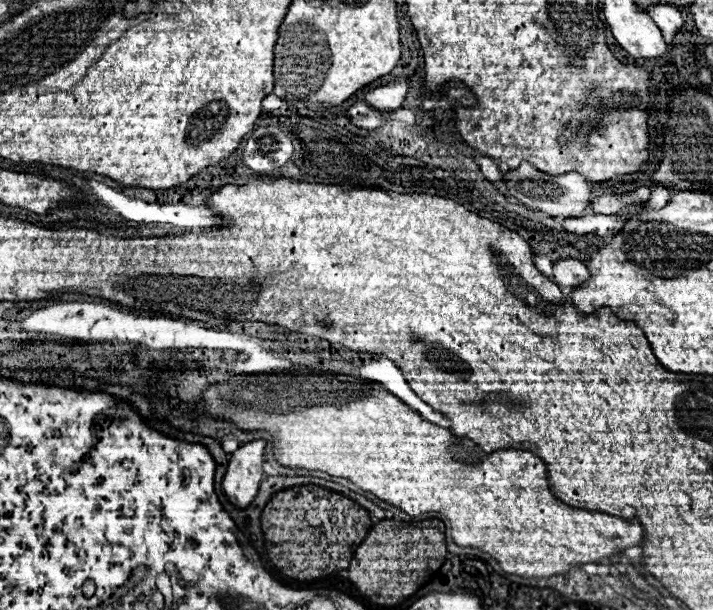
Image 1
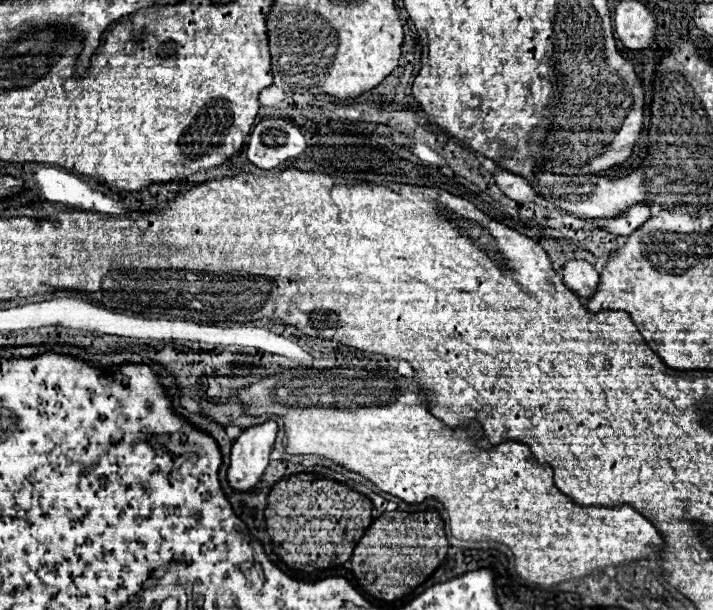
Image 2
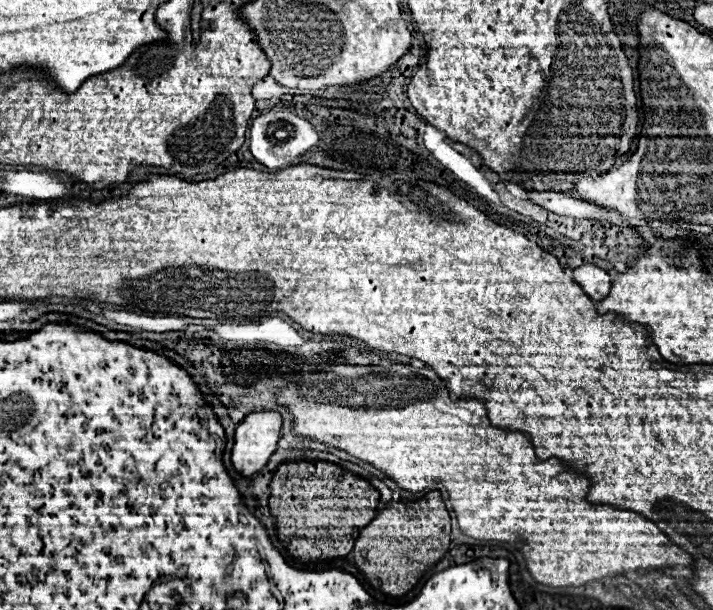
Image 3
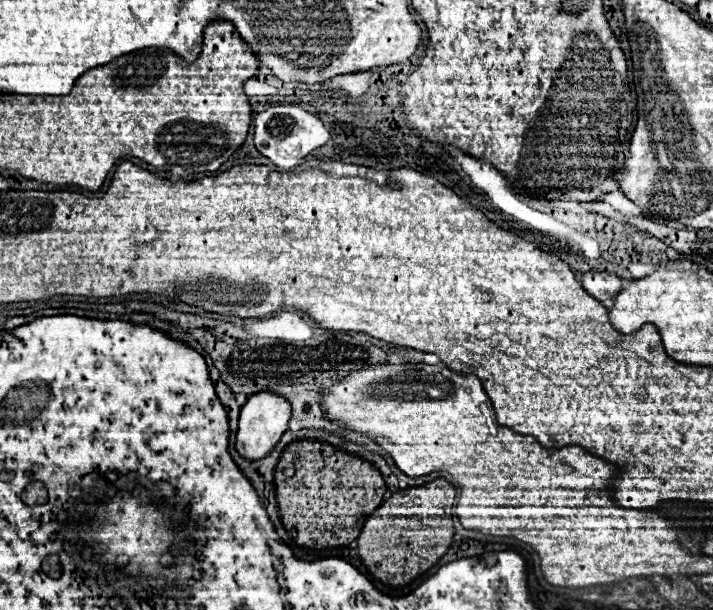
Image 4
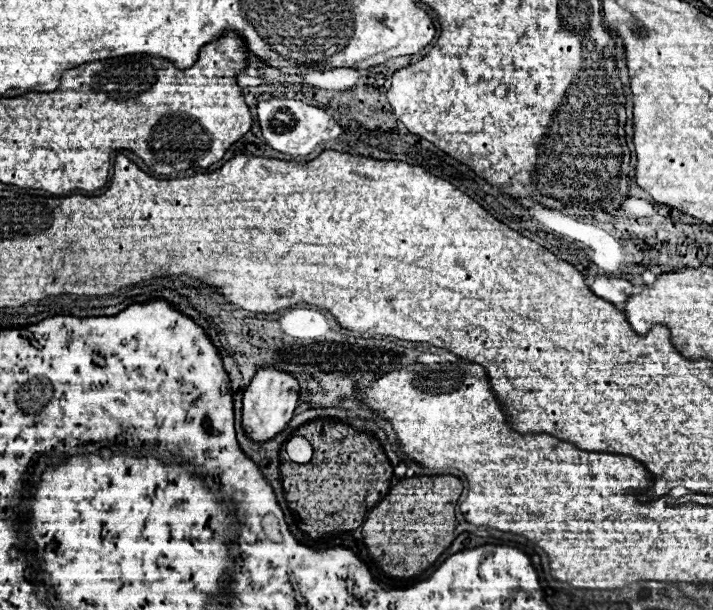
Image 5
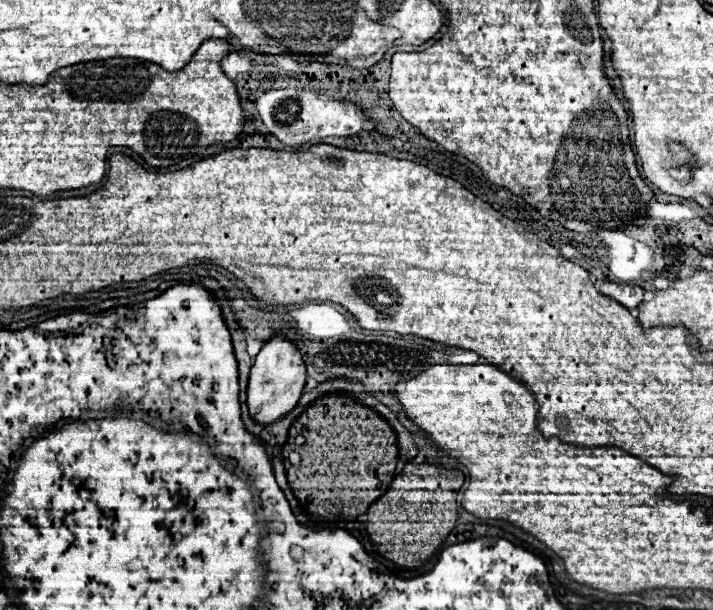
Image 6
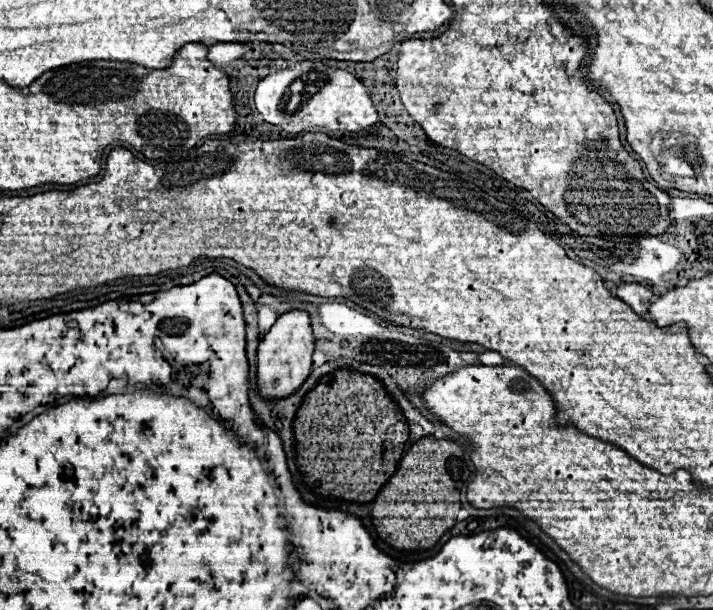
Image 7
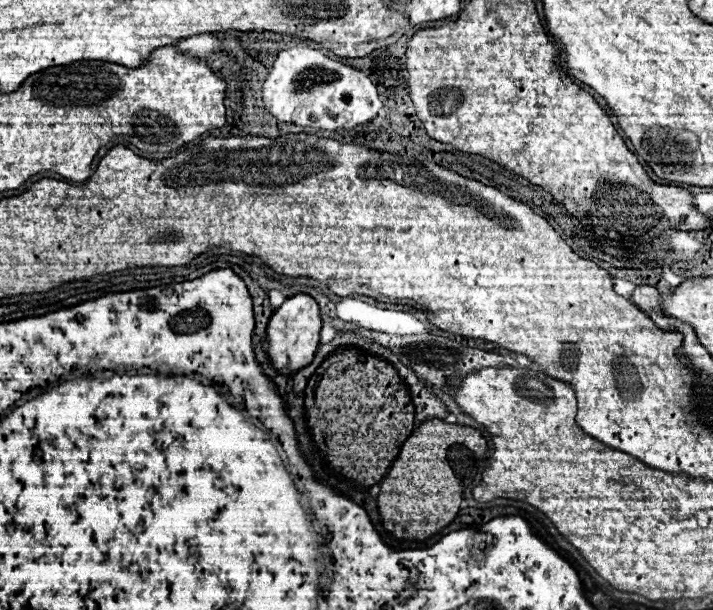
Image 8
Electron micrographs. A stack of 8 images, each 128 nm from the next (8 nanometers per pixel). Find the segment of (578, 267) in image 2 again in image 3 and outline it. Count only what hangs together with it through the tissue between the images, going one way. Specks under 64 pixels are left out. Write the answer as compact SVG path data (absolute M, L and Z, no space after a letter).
M584 264L580 268L574 268L572 278L582 286L582 290L592 298L592 300L602 300L610 292L610 274L598 266Z

